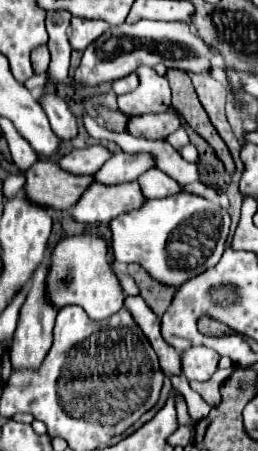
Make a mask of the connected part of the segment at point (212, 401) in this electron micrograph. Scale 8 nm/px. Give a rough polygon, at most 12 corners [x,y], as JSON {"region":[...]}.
{"region":[[217,369],[215,377],[205,383],[191,381],[211,407],[219,403],[221,381],[231,375],[233,369]]}

